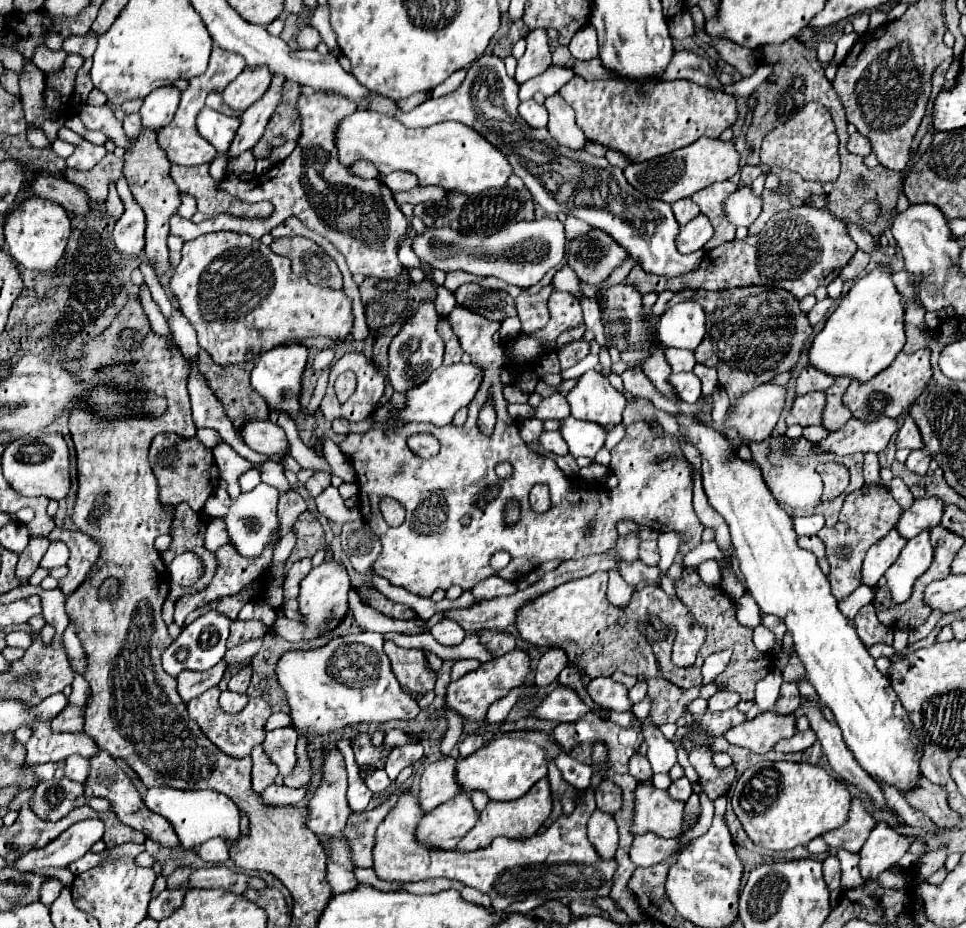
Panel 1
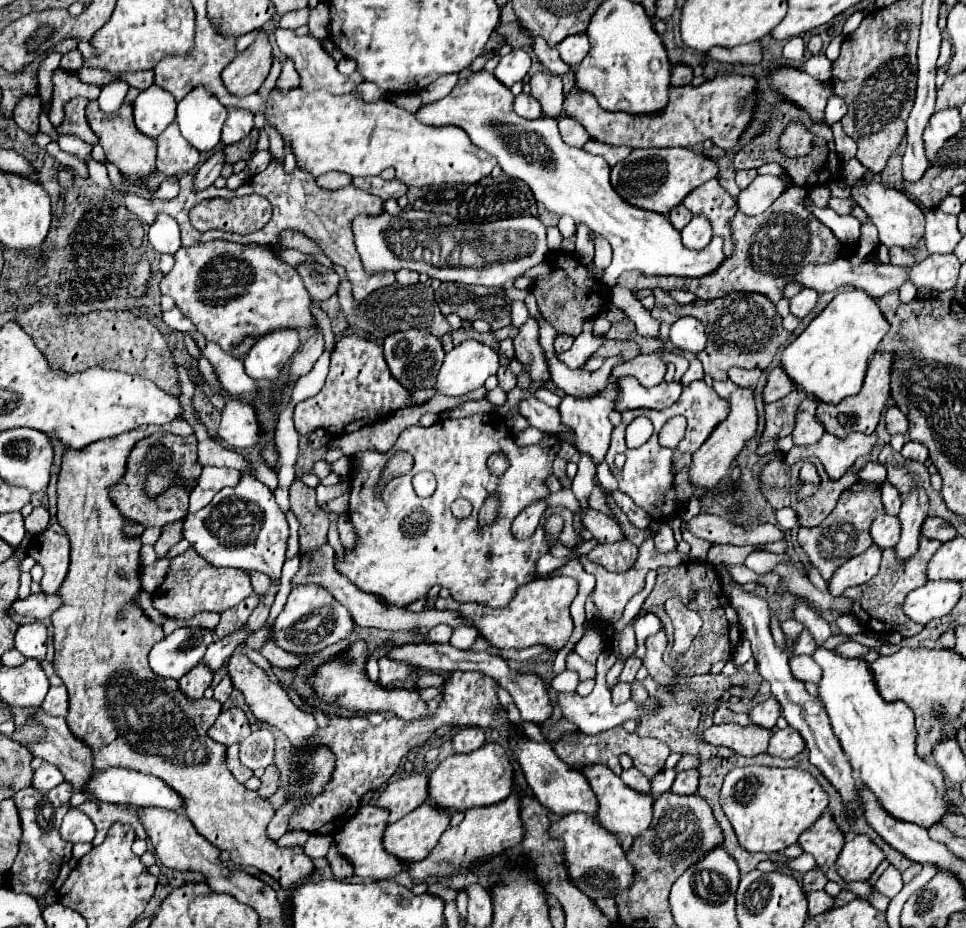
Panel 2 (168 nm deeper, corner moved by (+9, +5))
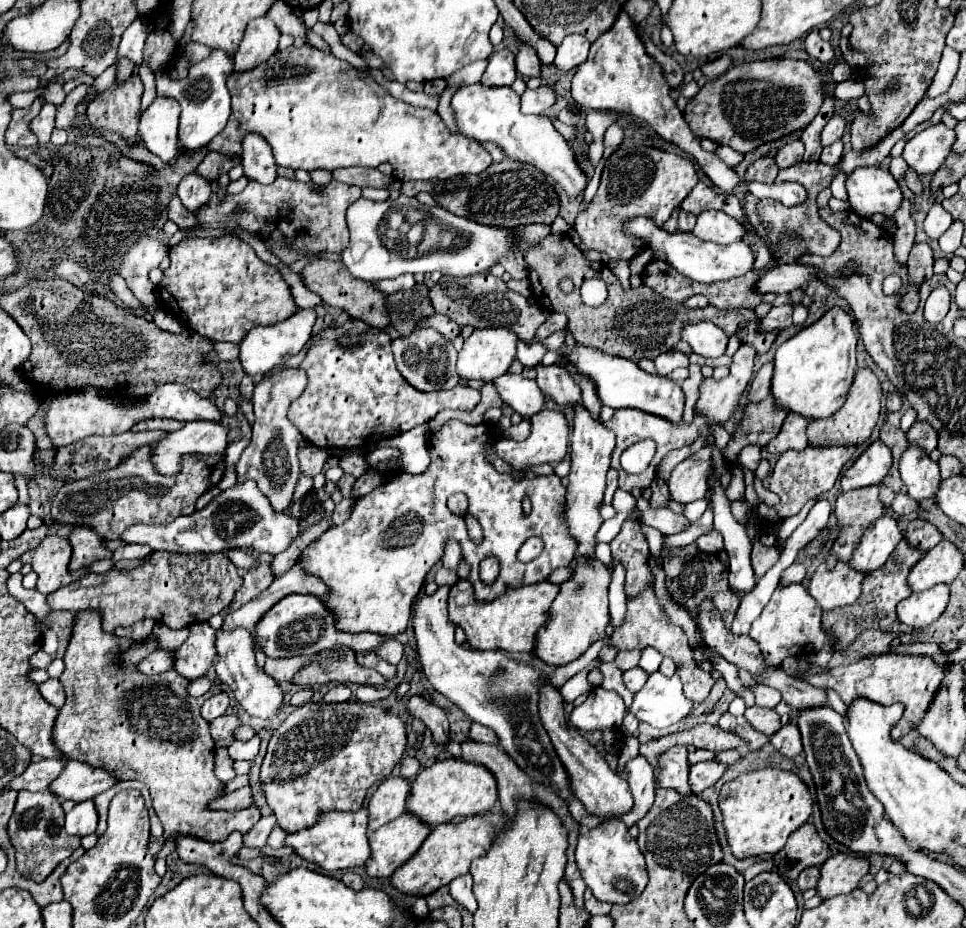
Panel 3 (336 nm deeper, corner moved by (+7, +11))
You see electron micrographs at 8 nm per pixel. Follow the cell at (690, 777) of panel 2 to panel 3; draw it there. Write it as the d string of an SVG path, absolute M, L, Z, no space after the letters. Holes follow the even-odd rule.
M699 762L693 764L689 770L689 782L695 794L701 794L705 788L711 788L725 772L727 772L727 764L721 762Z

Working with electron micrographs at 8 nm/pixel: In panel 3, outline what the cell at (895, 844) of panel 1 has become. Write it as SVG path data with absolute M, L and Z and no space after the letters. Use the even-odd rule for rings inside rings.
M849 852L833 854L821 866L821 878L817 882L817 896L821 900L833 898L837 894L853 892L861 878L869 872L869 862L865 858L853 856Z

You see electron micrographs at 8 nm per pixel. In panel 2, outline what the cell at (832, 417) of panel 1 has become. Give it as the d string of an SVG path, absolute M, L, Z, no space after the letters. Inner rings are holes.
M807 396L797 410L797 424L793 430L795 444L815 444L825 434L825 426L817 420L815 410L817 410L817 398Z

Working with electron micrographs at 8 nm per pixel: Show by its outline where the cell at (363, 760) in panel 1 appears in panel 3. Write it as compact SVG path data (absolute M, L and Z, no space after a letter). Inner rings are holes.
M309 700L295 708L273 732L259 780L267 804L277 818L277 824L285 832L297 832L315 824L315 816L319 816L321 812L363 808L367 790L391 774L393 766L401 760L405 748L405 724L397 714L391 714L381 706L363 702L329 704L323 700Z

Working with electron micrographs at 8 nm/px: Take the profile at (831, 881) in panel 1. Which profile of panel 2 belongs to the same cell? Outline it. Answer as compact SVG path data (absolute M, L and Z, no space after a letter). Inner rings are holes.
M821 868L809 870L809 872L803 876L803 882L801 882L801 886L803 886L807 892L809 892L809 890L823 890L825 884L827 884L827 876L823 874Z

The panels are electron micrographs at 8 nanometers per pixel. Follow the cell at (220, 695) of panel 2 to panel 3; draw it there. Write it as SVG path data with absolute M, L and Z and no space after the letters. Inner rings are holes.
M225 692L215 694L215 696L211 696L209 700L205 700L205 704L201 706L201 716L203 716L207 722L213 722L215 718L219 718L219 716L225 714L227 706L229 706L227 694L225 694Z

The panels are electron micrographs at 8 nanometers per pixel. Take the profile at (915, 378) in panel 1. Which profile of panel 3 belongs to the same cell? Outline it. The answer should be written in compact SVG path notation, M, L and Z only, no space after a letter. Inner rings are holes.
M863 368L855 374L855 380L847 392L847 400L843 404L843 408L839 408L839 412L835 412L835 416L829 416L827 420L815 420L809 422L807 426L807 438L809 438L809 446L813 448L829 448L829 446L859 446L863 444L879 418L879 404L881 404L881 386L877 376Z

